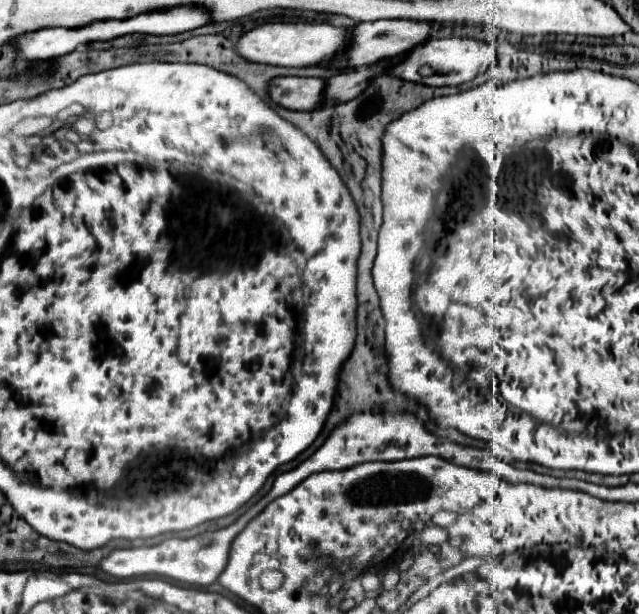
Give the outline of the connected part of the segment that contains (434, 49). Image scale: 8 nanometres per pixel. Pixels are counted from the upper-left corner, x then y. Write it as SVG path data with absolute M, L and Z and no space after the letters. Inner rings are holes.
M447 37L447 39L429 39L423 45L415 47L411 53L407 53L407 57L401 63L387 69L387 73L397 75L405 81L447 87L451 83L463 85L463 83L475 79L479 73L485 73L489 67L493 67L495 61L497 61L497 53L489 43L477 41L477 39L467 39L467 37ZM425 65L433 69L433 73L435 73L433 77L425 79L425 77L419 75L419 69L425 67Z

